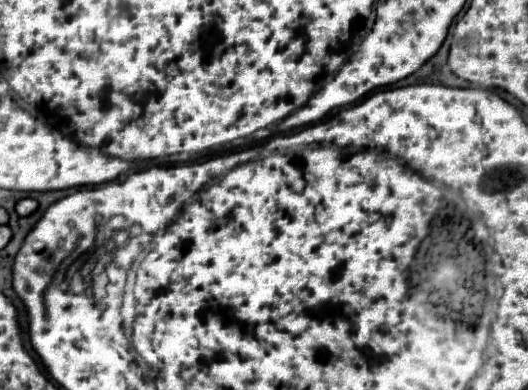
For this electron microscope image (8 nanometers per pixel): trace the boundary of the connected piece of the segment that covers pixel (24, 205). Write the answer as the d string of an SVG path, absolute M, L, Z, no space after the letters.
M22 199L22 201L16 203L16 213L22 215L22 217L34 213L36 209L38 209L38 201L34 201L34 199Z

